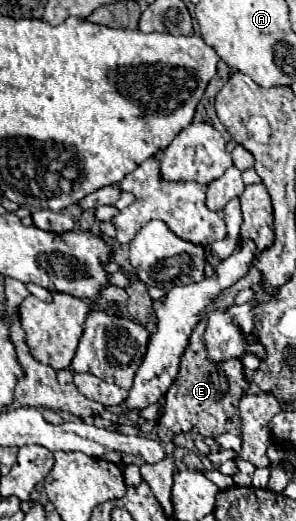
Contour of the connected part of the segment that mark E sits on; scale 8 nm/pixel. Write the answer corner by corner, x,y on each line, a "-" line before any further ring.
202,319
192,337
190,345
186,347
182,361
180,361
180,373
166,393
166,405
164,405
164,415
158,421
158,437
160,441
172,441
174,435
178,433
188,433
192,427
200,431
202,437
214,437
220,433
242,433
242,419
238,411
240,399
248,391
248,379
244,375
244,365
242,359
228,359
224,363
212,363
206,357
206,347
204,347
204,327
206,321

